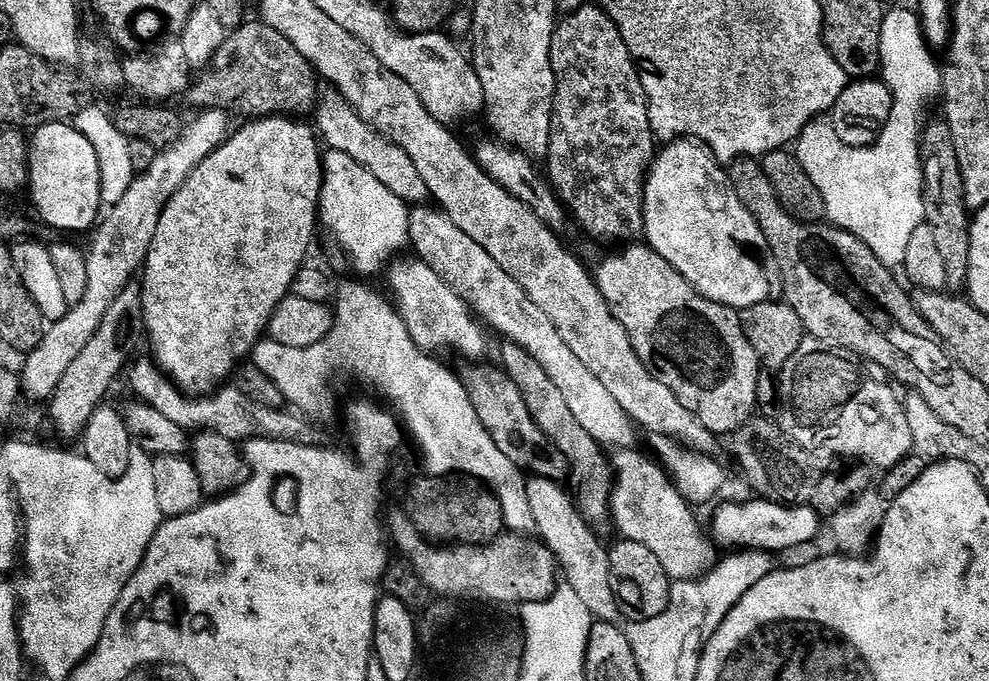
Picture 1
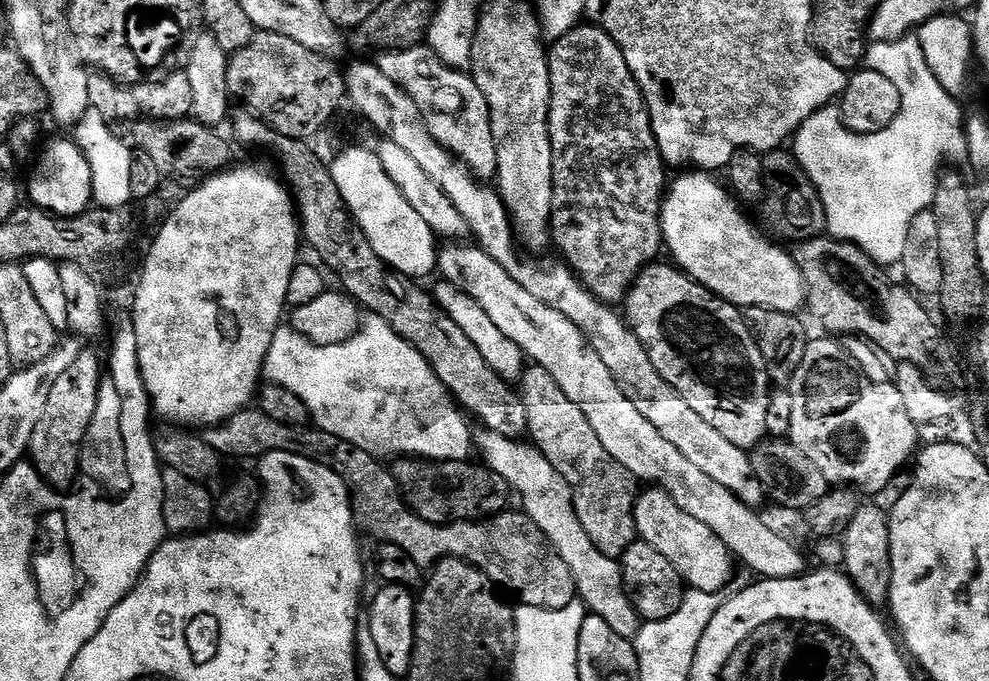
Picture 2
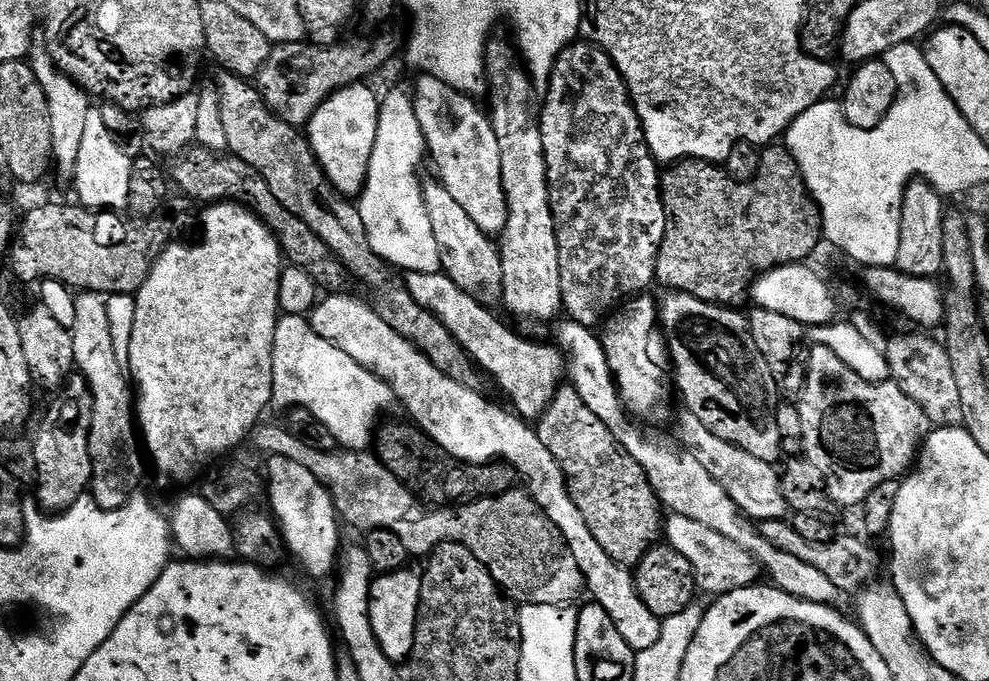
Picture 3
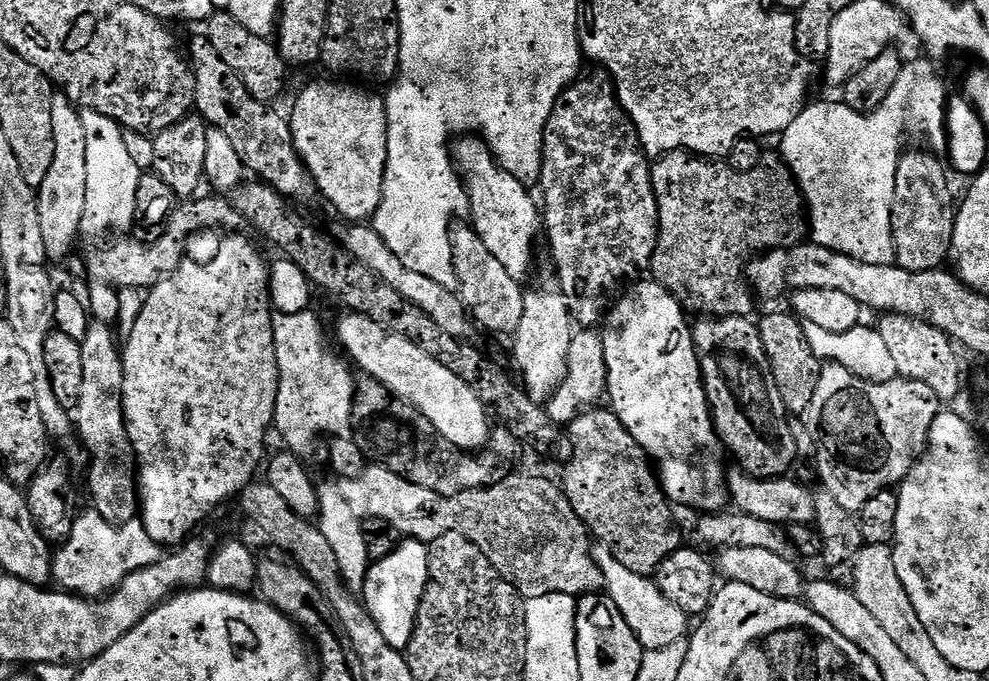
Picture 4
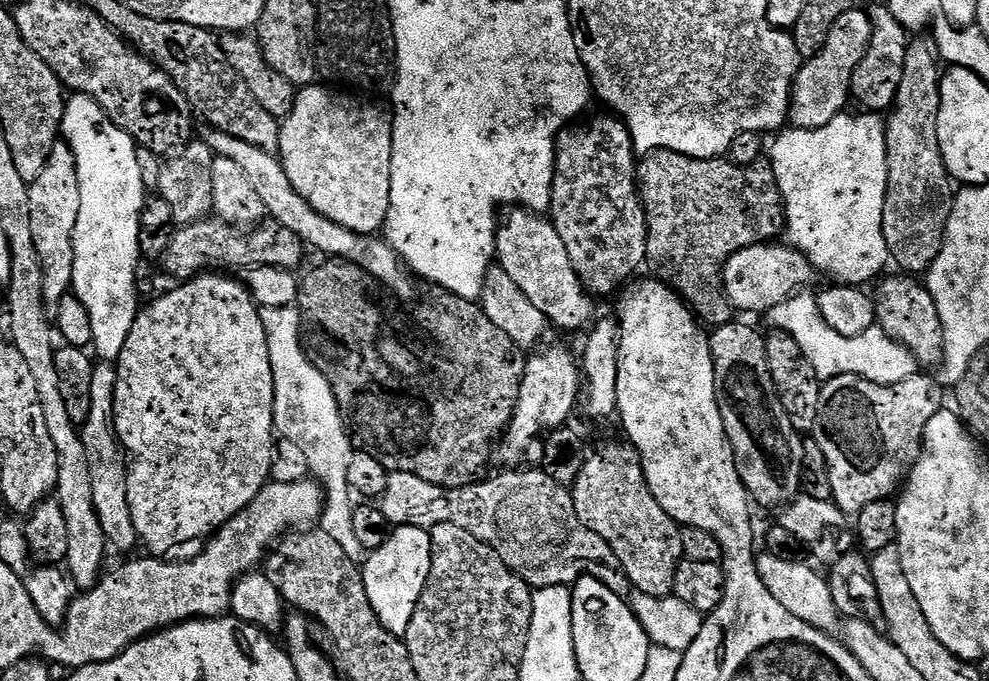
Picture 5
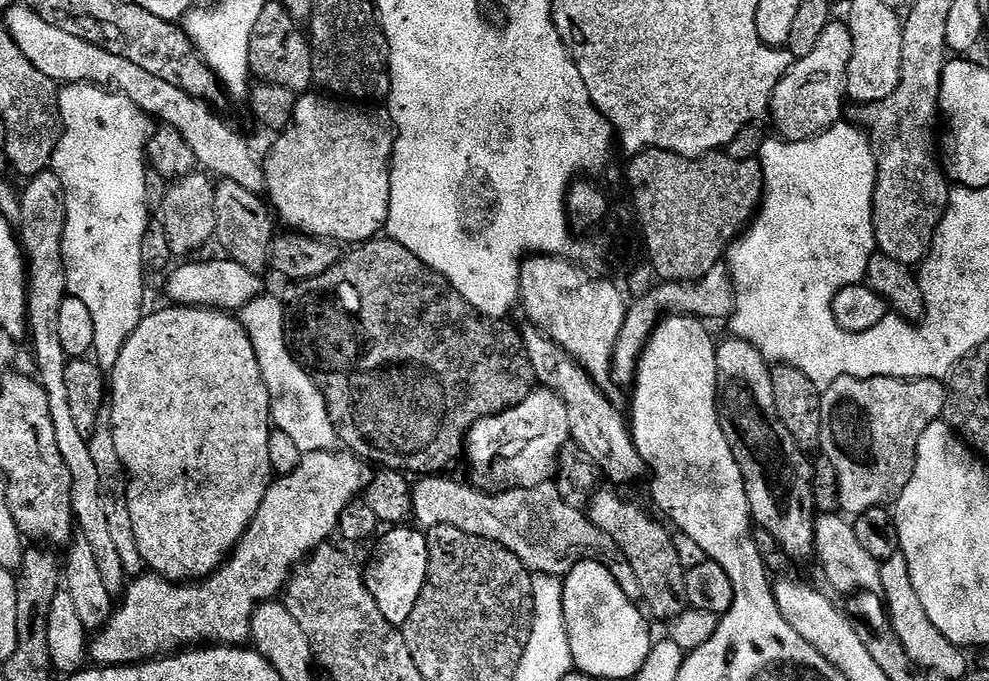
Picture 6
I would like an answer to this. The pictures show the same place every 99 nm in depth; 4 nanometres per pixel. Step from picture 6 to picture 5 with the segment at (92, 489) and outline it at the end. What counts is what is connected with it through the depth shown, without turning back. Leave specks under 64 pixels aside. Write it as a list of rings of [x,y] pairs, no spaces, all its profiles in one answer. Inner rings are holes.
[[[58,142],[46,158],[42,174],[28,185],[30,194],[30,226],[34,233],[34,246],[38,246],[38,258],[42,261],[42,294],[49,313],[56,314],[65,295],[72,292],[74,278],[74,226],[78,226],[78,209],[82,207],[82,190],[78,190],[78,166],[67,142]]]

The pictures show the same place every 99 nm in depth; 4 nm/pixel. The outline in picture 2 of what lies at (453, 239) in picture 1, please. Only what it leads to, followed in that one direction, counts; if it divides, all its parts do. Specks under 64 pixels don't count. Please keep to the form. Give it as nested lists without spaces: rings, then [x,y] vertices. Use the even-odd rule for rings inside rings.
[[[452,242],[444,246],[448,248],[439,249],[439,275],[444,275],[441,277],[447,283],[458,286],[466,294],[470,294],[470,298],[474,298],[474,302],[478,302],[478,306],[486,310],[487,316],[494,321],[494,326],[498,326],[498,330],[502,330],[502,334],[506,334],[510,342],[517,344],[532,364],[542,366],[549,372],[554,382],[562,386],[562,394],[566,394],[566,398],[570,398],[570,402],[574,402],[578,410],[586,414],[586,422],[594,426],[594,434],[598,434],[598,440],[602,442],[602,446],[606,446],[606,452],[616,462],[627,472],[631,472],[637,481],[649,480],[647,482],[649,485],[664,489],[665,494],[674,503],[682,506],[686,514],[690,514],[690,518],[698,518],[702,526],[710,526],[710,530],[714,530],[714,534],[722,538],[722,542],[733,557],[739,563],[741,560],[750,571],[757,572],[755,574],[757,577],[766,580],[785,580],[802,576],[809,571],[810,564],[804,561],[803,554],[782,533],[775,532],[759,516],[761,513],[757,509],[742,503],[733,492],[726,490],[726,486],[718,486],[718,482],[714,482],[710,474],[698,470],[698,466],[694,466],[694,462],[690,462],[690,458],[686,458],[686,454],[682,454],[678,446],[666,442],[666,438],[662,438],[662,434],[654,430],[654,425],[646,422],[646,418],[642,418],[638,406],[634,406],[634,402],[630,402],[630,398],[622,394],[622,390],[616,385],[616,379],[610,374],[610,370],[606,370],[606,362],[602,362],[599,354],[588,345],[588,339],[580,332],[580,328],[574,326],[574,322],[570,322],[566,314],[558,314],[558,310],[546,306],[546,302],[538,302],[534,294],[522,290],[522,286],[518,286],[518,282],[514,282],[514,278],[510,278],[510,274],[506,274],[506,270],[502,270],[502,266],[498,266],[498,262],[494,262],[494,258],[490,258],[490,254],[486,254],[483,248],[464,243],[468,242]]]

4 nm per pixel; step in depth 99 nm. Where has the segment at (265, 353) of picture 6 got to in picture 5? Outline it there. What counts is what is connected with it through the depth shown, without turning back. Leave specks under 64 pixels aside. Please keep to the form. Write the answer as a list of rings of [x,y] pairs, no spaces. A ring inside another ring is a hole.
[[[260,308],[262,326],[266,326],[266,342],[270,346],[270,366],[274,370],[274,418],[275,431],[294,446],[302,449],[311,475],[324,490],[324,512],[318,521],[347,556],[357,562],[365,559],[362,542],[354,538],[353,493],[347,482],[347,471],[354,451],[344,426],[344,419],[338,410],[338,402],[330,382],[310,362],[300,342],[300,309]]]

